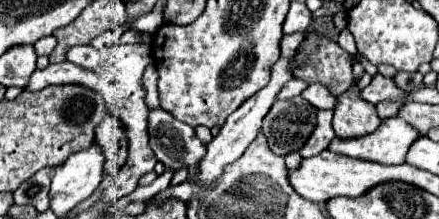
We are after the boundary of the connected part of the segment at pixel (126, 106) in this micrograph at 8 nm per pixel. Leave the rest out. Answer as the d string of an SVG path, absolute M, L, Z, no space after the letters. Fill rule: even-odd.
M128 18L125 24L117 26L115 29L110 29L91 41L90 45L97 50L109 50L107 63L99 71L83 71L83 69L75 67L73 63L63 61L63 63L47 65L45 69L37 69L31 75L31 79L29 79L27 87L25 87L27 91L41 91L47 85L73 83L73 85L83 85L83 87L87 87L87 89L91 89L91 91L101 95L101 97L97 97L97 105L103 105L105 113L101 117L97 115L97 119L102 120L106 113L115 115L119 119L121 127L125 129L125 135L127 135L127 141L129 141L129 159L123 165L123 169L119 171L119 175L115 177L115 185L117 185L121 195L129 195L137 187L139 177L149 173L149 171L153 171L153 167L157 163L157 159L155 159L155 155L153 155L153 151L149 147L149 135L147 135L149 107L145 105L145 89L143 89L143 83L141 83L145 67L153 63L153 51L151 51L151 45L145 45L145 43L139 43L139 45L118 43L121 35L129 29L133 22L134 19Z

